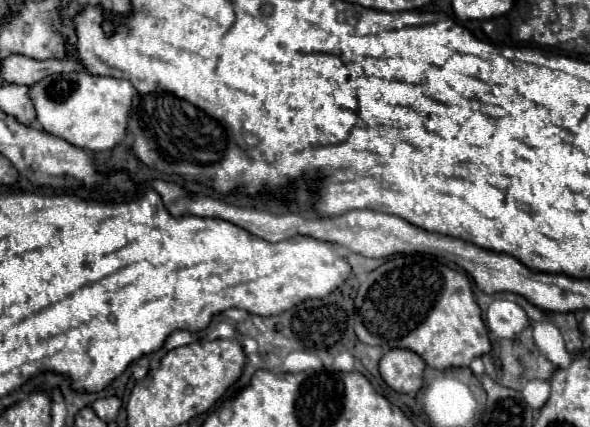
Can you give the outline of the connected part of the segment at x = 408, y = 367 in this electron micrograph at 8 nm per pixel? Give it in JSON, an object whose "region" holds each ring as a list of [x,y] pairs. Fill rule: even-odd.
{"region":[[[391,349],[379,361],[383,381],[397,393],[417,393],[423,385],[423,359],[409,349]]]}

